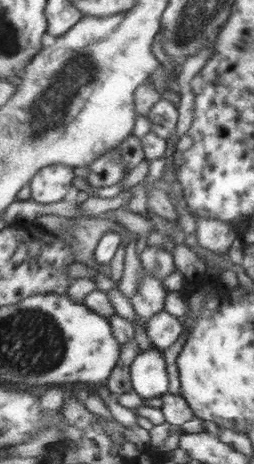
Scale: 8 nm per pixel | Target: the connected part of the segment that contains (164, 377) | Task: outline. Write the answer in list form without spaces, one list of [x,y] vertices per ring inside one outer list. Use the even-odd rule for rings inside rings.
[[[163,349],[141,351],[132,366],[134,390],[143,398],[157,398],[169,394],[171,380]]]

